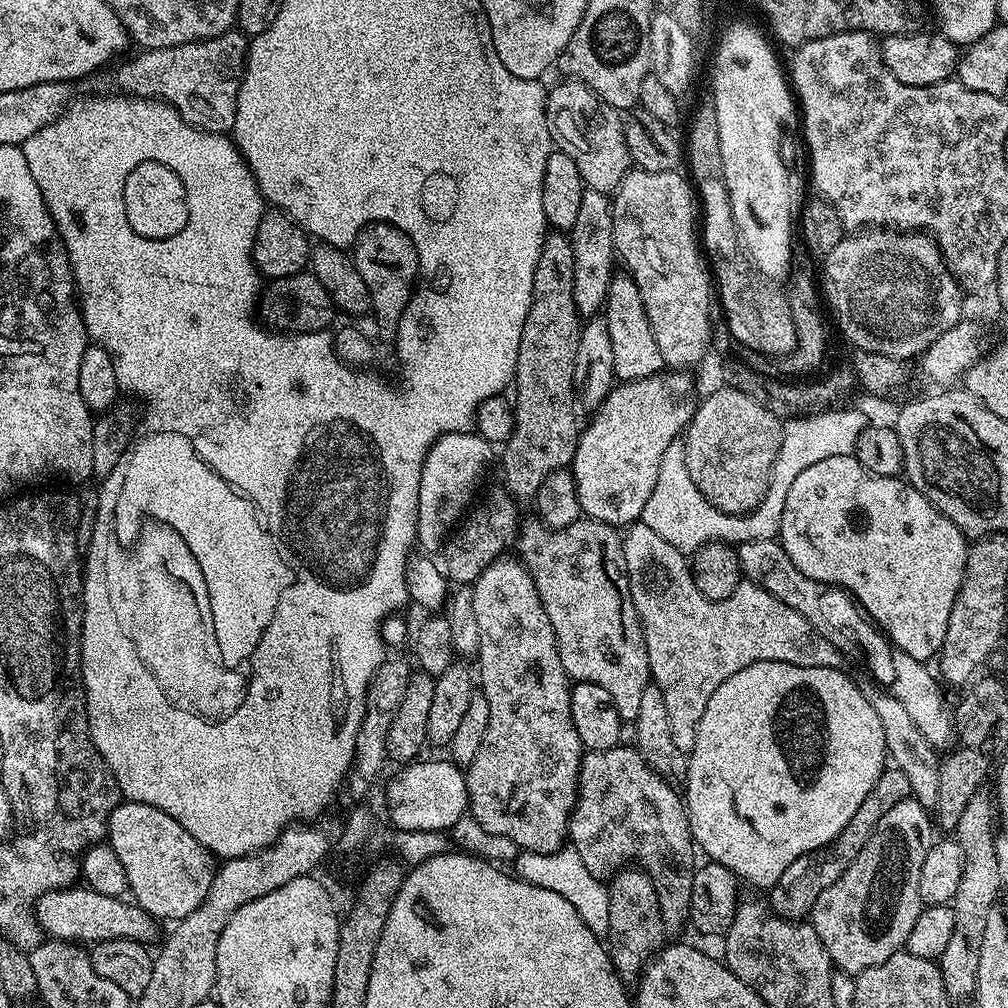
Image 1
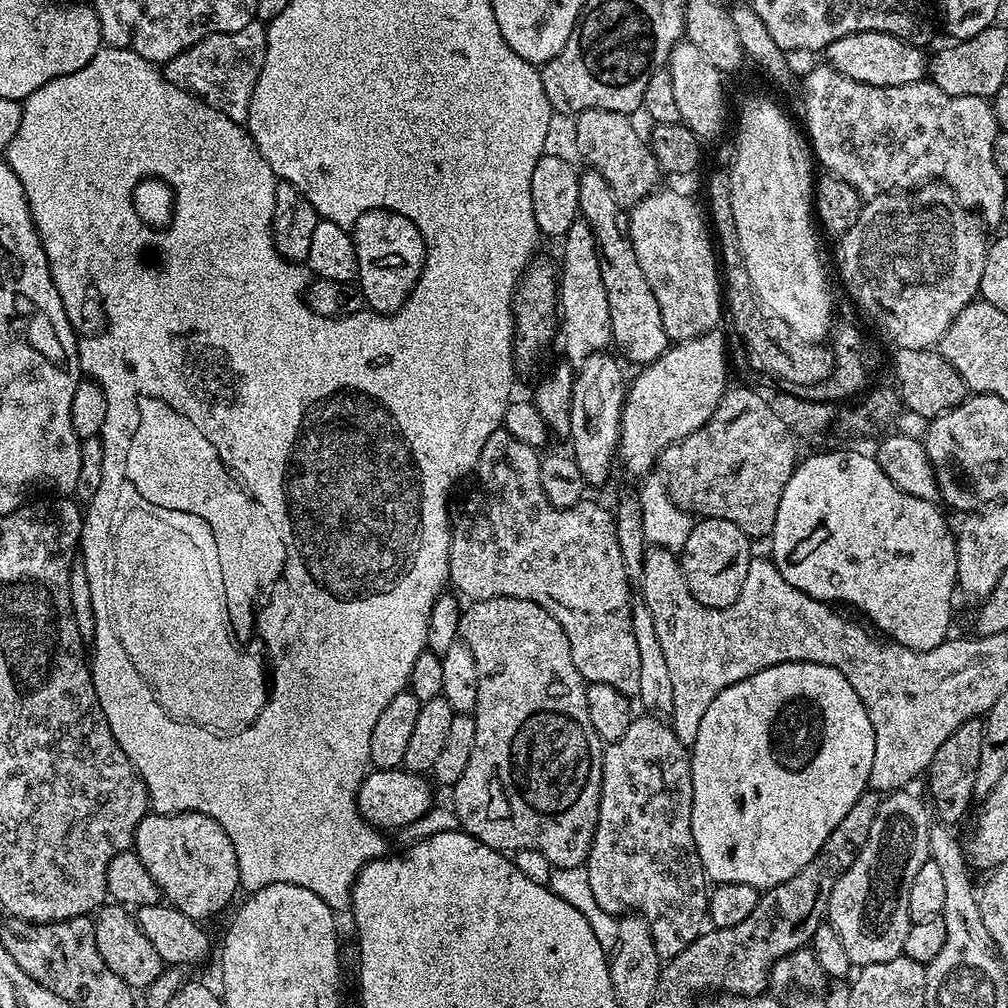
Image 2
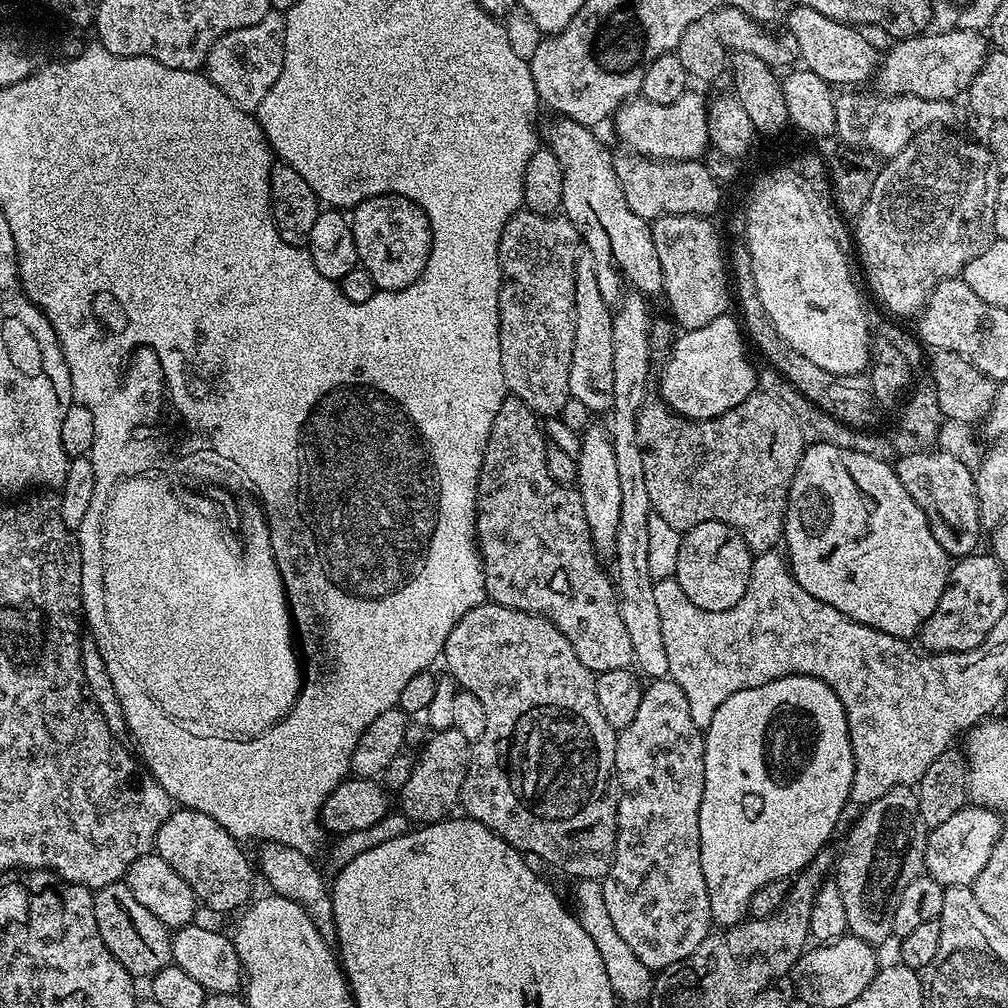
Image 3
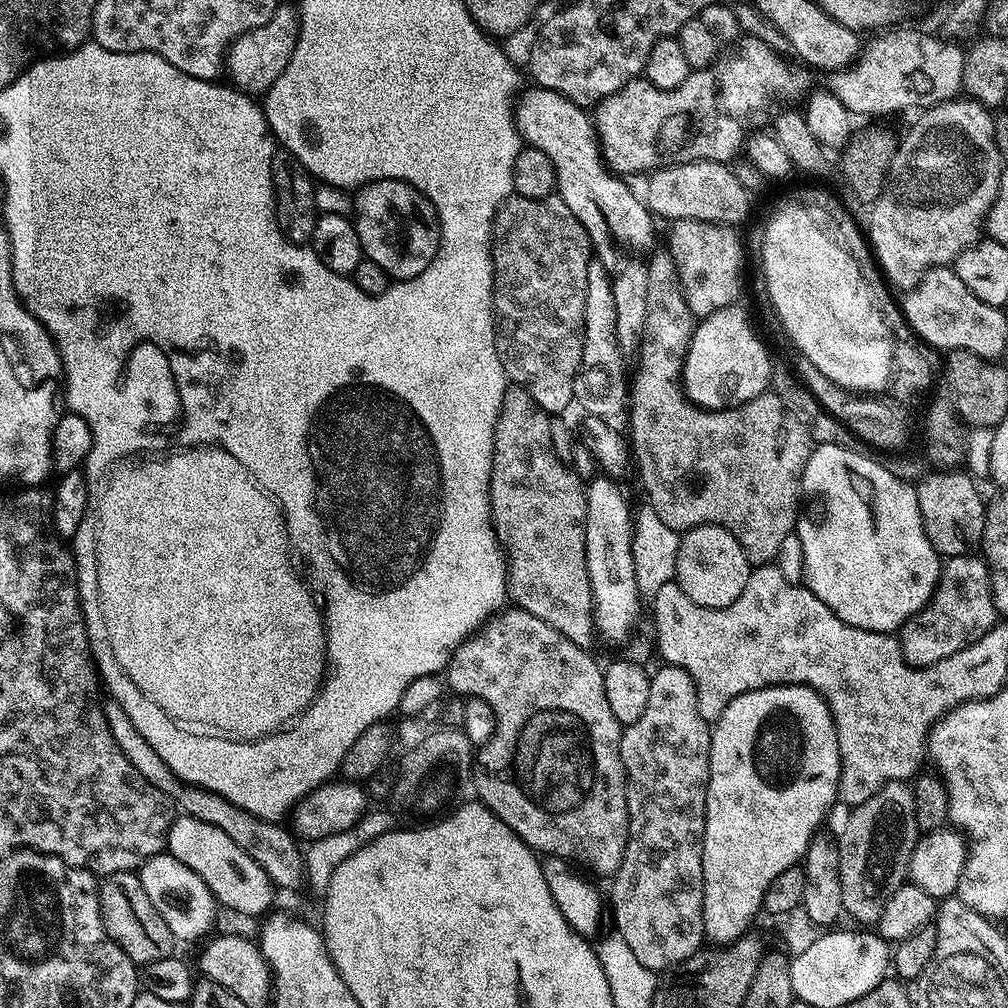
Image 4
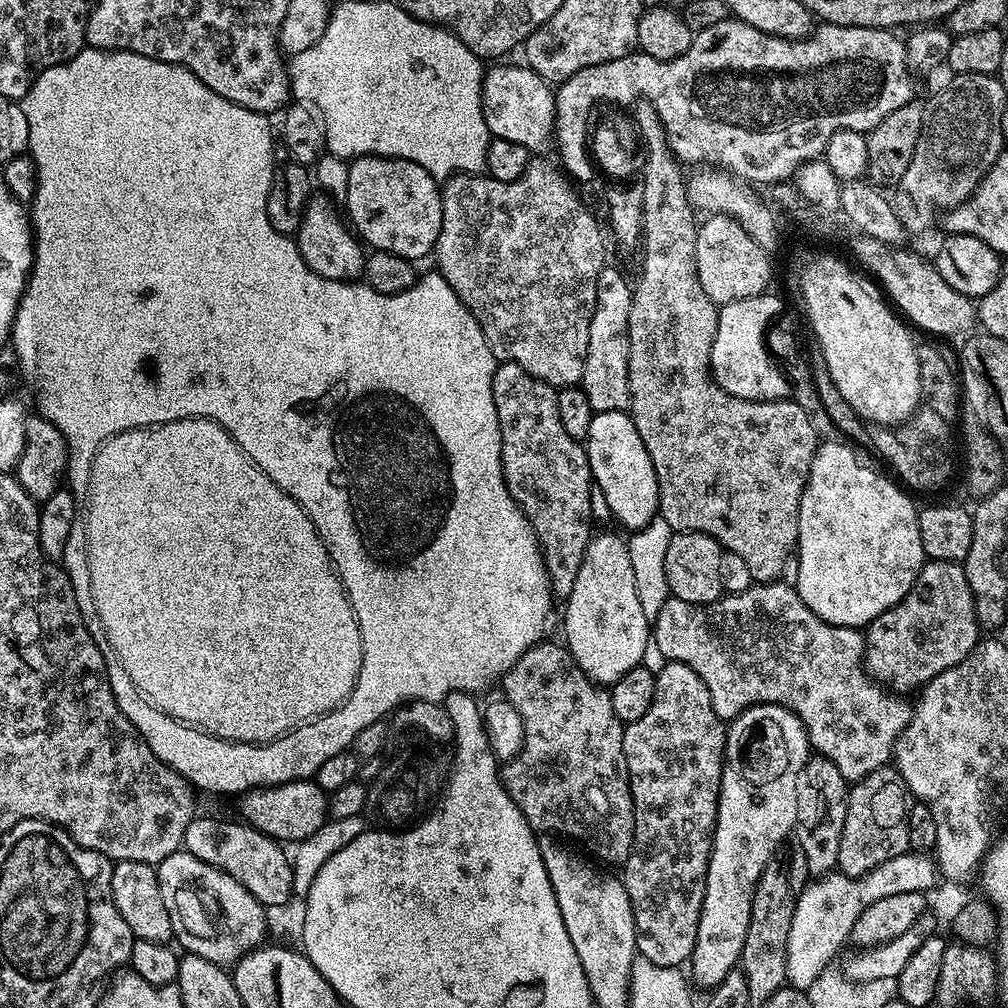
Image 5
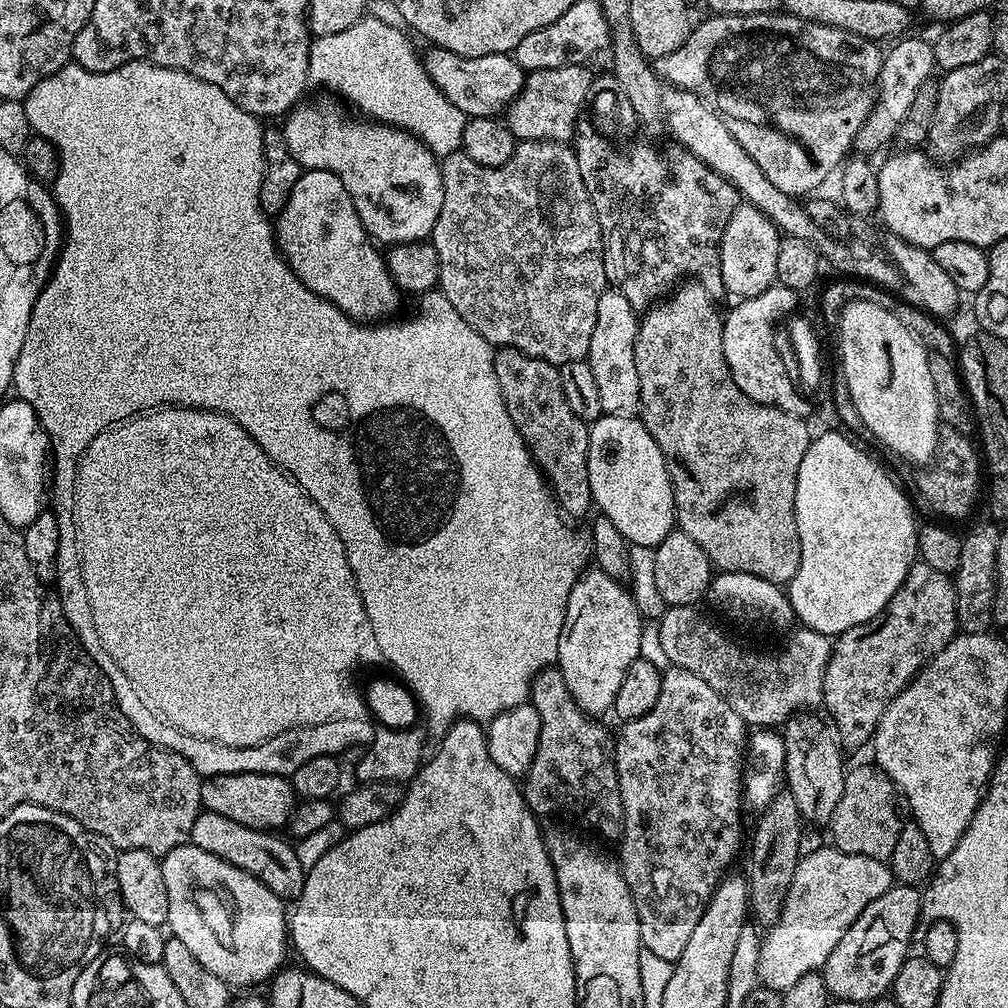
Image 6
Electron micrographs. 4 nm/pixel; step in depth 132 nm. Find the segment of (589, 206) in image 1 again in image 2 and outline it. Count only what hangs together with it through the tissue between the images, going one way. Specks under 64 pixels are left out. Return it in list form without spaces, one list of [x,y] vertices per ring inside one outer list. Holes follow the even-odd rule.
[[[577,218],[562,237],[564,253],[558,259],[558,336],[564,339],[563,359],[573,366],[586,362],[595,352],[612,344],[610,302],[606,302],[606,286],[602,286],[600,251],[594,230],[583,218]]]

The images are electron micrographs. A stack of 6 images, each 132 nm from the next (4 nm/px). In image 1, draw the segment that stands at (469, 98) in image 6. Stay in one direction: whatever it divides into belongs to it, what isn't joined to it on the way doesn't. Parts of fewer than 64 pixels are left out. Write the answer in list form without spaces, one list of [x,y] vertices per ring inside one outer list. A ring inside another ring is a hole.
[[[613,275],[602,315],[610,330],[610,342],[614,342],[614,370],[617,381],[642,380],[665,371],[662,350],[658,350],[658,342],[654,342],[650,320],[646,318],[646,306],[642,306],[642,294],[638,294],[638,286],[631,276]]]

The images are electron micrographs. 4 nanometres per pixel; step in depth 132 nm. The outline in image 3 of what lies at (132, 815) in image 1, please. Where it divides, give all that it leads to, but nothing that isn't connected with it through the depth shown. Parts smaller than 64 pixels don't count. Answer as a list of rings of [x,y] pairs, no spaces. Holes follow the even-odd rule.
[[[181,807],[173,810],[170,818],[162,822],[154,852],[192,887],[201,905],[228,914],[235,908],[243,909],[253,899],[254,864],[248,861],[247,854],[240,848],[243,848],[241,841],[231,836],[217,820],[194,808]]]

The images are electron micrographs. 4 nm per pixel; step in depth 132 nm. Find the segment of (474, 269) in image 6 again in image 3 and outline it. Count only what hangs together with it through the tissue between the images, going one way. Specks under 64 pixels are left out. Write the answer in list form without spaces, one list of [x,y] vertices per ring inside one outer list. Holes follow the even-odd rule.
[[[521,210],[515,212],[504,224],[498,242],[498,258],[500,259],[500,361],[504,375],[504,387],[513,396],[517,396],[537,417],[559,417],[567,404],[570,404],[570,358],[574,354],[574,258],[578,246],[582,243],[578,230],[570,223],[567,216],[553,214],[543,216],[537,212]]]

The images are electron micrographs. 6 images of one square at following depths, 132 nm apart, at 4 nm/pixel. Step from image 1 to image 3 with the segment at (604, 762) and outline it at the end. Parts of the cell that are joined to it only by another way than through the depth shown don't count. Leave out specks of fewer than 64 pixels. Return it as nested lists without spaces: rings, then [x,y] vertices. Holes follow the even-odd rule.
[[[653,680],[645,687],[638,714],[616,737],[616,778],[620,781],[616,852],[602,881],[606,911],[618,935],[638,954],[642,966],[659,970],[682,962],[713,931],[710,898],[700,857],[700,807],[704,789],[704,732],[694,726],[682,686],[671,680]]]

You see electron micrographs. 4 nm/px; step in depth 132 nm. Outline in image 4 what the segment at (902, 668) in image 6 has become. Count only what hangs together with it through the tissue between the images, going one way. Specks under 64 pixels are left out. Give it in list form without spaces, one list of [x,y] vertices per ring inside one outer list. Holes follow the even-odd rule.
[[[976,554],[947,557],[928,605],[914,613],[898,630],[904,661],[914,668],[942,662],[942,658],[950,658],[950,654],[958,654],[958,650],[978,642],[997,623],[998,613],[992,601],[988,565]]]

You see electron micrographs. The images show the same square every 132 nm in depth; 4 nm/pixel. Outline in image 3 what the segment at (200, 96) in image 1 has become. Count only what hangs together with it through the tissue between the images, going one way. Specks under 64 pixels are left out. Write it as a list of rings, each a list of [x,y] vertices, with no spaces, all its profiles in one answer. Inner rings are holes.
[[[270,10],[262,22],[254,22],[254,26],[242,26],[219,36],[210,50],[206,65],[208,79],[245,112],[255,113],[262,98],[266,98],[270,86],[278,82],[278,74],[282,74],[286,38],[284,17],[285,13]]]

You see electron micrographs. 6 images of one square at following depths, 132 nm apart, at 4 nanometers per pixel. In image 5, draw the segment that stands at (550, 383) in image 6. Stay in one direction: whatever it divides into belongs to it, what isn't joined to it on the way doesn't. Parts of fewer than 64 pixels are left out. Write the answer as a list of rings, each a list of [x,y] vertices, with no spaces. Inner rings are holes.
[[[497,363],[496,372],[492,376],[492,393],[500,427],[504,481],[514,502],[526,514],[536,540],[540,543],[540,553],[544,555],[544,565],[552,583],[553,593],[557,597],[566,598],[570,590],[574,590],[578,566],[582,566],[586,546],[594,535],[594,521],[590,508],[590,488],[594,481],[588,461],[588,449],[581,441],[566,434],[562,418],[558,418],[557,389],[534,378],[522,366]]]

